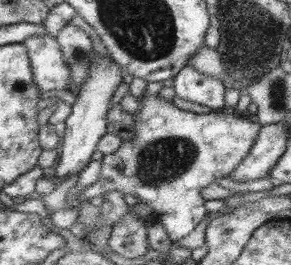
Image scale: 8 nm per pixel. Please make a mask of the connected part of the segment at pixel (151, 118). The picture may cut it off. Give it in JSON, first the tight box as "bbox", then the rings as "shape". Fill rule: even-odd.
{"bbox":[79,92,261,242],"shape":[[[143,92],[140,99],[138,112],[133,115],[133,139],[124,140],[118,150],[103,155],[98,180],[79,192],[79,200],[111,190],[133,194],[140,203],[150,206],[150,216],[158,217],[169,240],[175,242],[207,214],[198,191],[216,178],[231,174],[248,154],[261,124],[233,110],[209,114],[180,110],[158,94],[149,96]]]}

